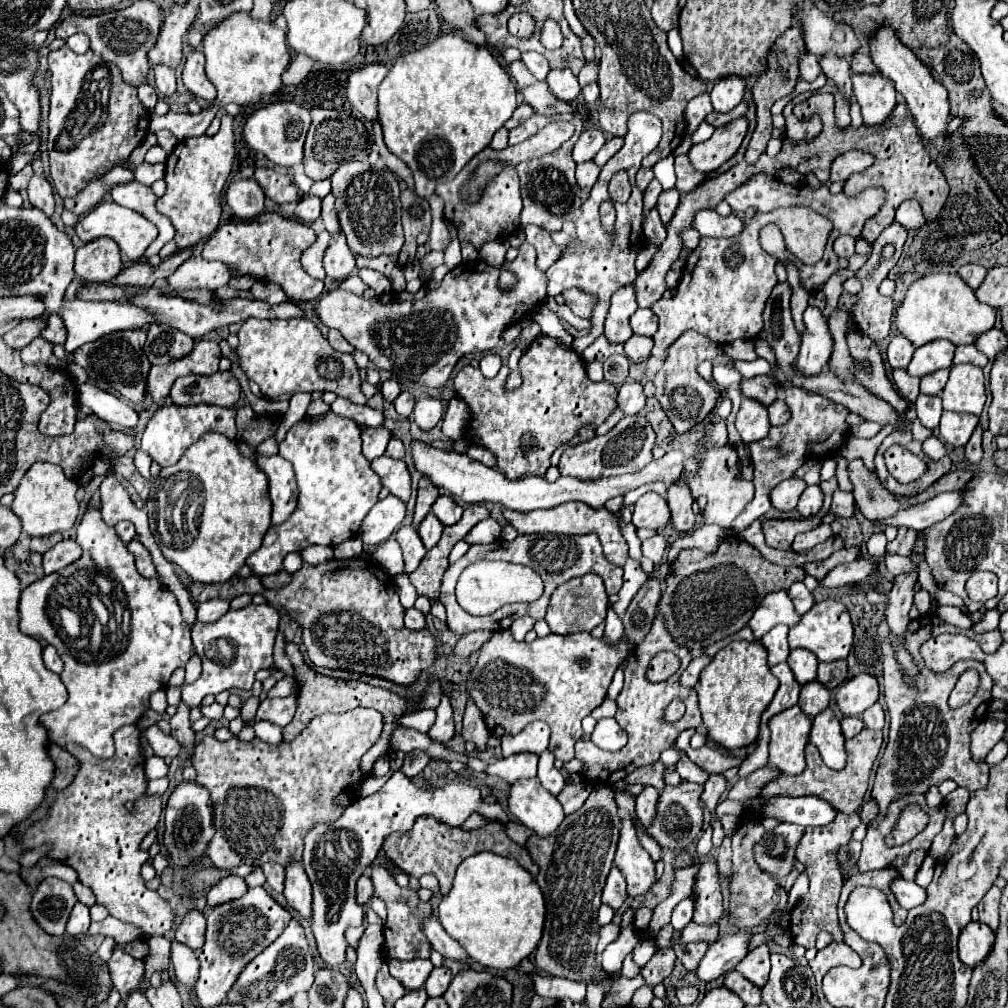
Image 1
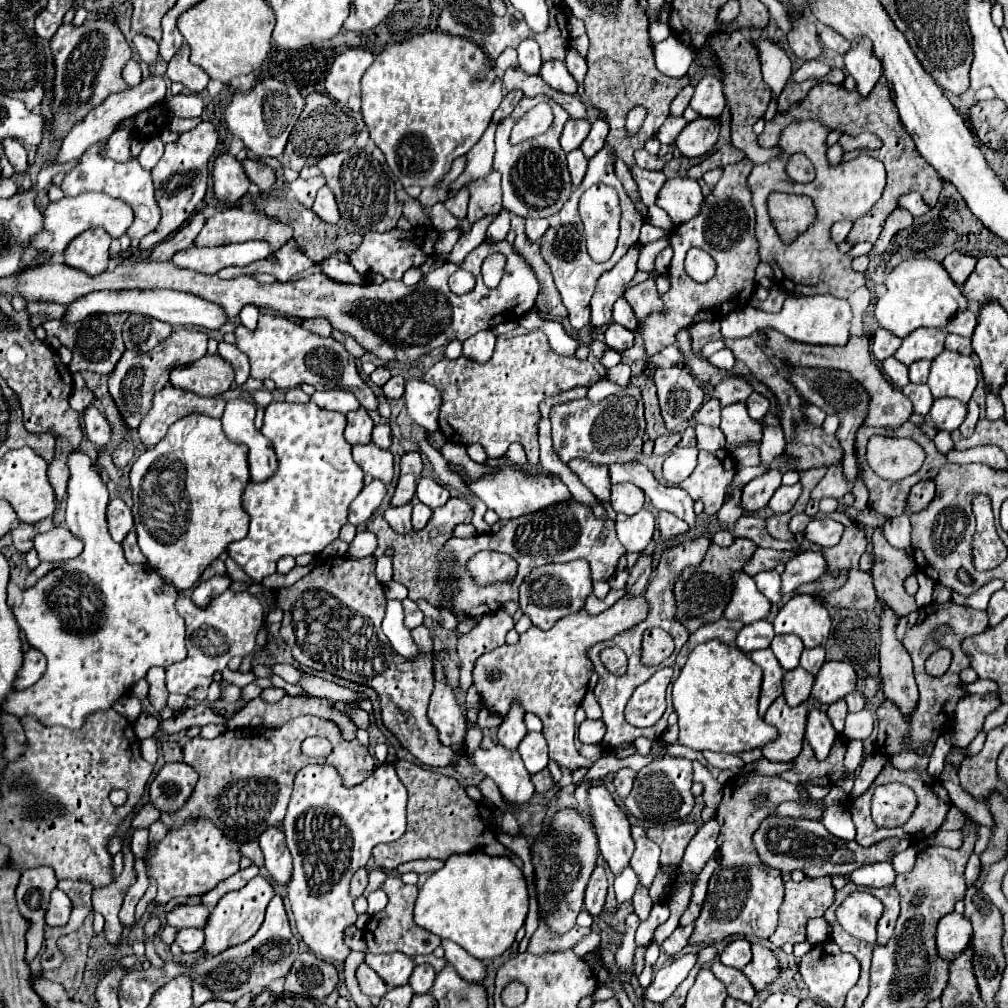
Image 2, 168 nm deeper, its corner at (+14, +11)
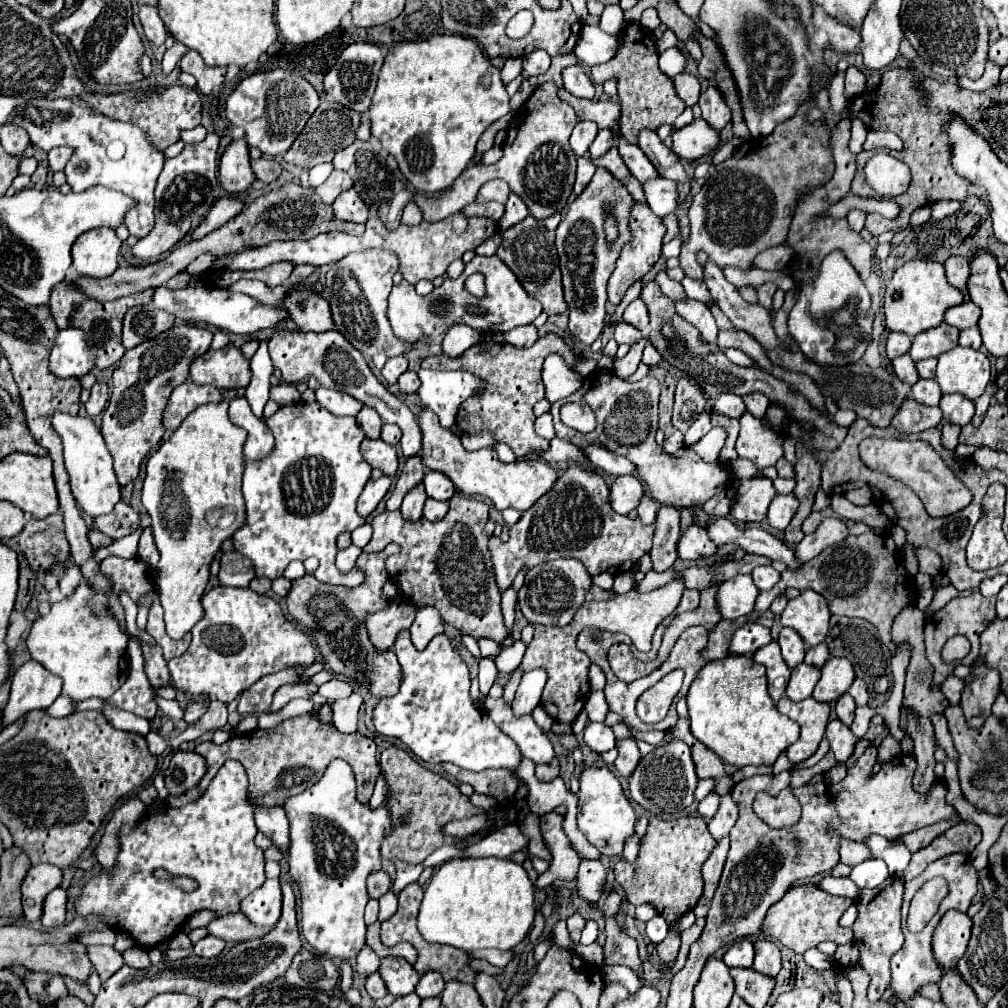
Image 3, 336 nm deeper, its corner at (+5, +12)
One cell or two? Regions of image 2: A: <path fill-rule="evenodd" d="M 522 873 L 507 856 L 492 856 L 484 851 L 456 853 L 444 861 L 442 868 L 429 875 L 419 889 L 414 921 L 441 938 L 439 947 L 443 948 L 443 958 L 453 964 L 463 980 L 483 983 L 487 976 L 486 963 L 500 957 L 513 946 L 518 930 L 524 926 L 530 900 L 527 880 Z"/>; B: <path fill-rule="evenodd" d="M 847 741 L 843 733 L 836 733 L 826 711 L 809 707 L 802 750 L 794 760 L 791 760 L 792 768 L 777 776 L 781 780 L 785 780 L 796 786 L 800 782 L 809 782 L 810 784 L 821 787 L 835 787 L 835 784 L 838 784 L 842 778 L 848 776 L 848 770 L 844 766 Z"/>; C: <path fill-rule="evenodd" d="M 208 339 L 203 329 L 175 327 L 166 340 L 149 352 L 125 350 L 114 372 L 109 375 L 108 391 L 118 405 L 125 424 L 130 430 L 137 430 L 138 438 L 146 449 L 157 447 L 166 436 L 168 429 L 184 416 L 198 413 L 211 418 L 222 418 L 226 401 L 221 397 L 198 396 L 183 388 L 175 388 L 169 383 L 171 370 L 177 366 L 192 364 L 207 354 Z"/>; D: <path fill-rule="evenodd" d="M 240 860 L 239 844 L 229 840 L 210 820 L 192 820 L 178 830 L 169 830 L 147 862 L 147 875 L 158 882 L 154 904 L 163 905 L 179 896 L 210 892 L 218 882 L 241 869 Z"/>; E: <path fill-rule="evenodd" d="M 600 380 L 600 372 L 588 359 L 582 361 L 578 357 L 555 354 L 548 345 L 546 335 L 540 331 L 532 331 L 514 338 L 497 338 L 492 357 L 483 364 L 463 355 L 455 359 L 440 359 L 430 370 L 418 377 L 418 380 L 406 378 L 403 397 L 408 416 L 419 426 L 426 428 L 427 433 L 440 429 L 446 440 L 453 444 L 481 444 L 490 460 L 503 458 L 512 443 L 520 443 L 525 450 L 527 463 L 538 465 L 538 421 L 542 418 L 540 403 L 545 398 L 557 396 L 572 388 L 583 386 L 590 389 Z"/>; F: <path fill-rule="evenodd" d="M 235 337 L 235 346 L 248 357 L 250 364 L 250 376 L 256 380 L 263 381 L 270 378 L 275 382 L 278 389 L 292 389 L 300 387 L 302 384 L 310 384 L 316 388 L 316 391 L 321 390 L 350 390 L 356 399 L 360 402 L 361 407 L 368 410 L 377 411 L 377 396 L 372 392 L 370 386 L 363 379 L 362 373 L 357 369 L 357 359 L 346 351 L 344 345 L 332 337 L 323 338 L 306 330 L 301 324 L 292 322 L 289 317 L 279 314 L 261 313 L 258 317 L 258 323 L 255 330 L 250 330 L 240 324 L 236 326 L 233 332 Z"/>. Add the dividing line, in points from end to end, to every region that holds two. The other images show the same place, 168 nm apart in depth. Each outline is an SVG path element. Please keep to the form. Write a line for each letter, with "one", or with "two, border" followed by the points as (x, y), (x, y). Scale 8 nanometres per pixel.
A: two, border (441, 939), (451, 939), (475, 957), (486, 962)
B: two, border (837, 734), (832, 742), (829, 753), (822, 760), (814, 756), (808, 742), (804, 739)
C: two, border (168, 383), (152, 396), (151, 405), (139, 421), (136, 429)
D: one
E: two, border (420, 377), (431, 383), (439, 392), (439, 428)
F: one

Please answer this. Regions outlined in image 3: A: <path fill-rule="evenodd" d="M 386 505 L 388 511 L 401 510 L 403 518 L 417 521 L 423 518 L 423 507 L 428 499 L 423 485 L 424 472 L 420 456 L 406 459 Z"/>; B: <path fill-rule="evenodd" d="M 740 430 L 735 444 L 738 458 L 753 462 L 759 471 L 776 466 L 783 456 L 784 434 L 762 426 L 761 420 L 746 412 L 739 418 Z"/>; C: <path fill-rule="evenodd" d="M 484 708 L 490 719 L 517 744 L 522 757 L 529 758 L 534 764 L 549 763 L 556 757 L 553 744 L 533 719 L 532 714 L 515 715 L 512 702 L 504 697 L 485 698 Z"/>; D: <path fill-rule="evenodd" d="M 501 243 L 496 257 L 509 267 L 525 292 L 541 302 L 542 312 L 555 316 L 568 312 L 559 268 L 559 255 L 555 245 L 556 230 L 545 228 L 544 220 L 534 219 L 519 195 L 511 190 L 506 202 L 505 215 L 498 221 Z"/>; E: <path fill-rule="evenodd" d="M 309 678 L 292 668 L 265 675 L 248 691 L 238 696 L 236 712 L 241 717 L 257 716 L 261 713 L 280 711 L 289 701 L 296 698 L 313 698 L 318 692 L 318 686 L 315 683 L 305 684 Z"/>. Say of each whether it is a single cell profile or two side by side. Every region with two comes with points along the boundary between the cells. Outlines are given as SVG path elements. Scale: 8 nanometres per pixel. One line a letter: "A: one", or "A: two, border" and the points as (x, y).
A: two, border (421, 482), (418, 482), (404, 495), (399, 507), (400, 509)
B: one
C: one
D: two, border (529, 214), (519, 222), (515, 222), (500, 232)
E: two, border (304, 684), (283, 684), (273, 694), (269, 711)

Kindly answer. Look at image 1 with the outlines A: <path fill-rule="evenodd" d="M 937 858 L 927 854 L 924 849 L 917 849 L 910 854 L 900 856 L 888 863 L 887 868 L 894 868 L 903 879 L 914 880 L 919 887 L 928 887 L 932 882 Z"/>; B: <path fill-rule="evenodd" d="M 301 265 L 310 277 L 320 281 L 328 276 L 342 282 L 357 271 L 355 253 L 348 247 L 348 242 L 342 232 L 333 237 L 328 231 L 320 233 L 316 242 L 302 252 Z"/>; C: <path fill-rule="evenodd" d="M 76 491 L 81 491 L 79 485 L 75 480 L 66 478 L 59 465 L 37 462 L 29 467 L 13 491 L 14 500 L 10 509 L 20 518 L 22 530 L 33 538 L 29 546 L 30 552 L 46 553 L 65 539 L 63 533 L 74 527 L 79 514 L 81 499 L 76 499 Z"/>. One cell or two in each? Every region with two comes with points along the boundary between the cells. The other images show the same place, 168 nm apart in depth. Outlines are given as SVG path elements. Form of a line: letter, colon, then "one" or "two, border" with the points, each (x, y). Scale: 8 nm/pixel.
A: two, border (927, 854), (921, 861), (913, 879)
B: two, border (332, 237), (322, 255), (322, 266), (327, 275)
C: two, border (62, 533), (56, 531), (46, 536), (35, 536), (33, 538)

